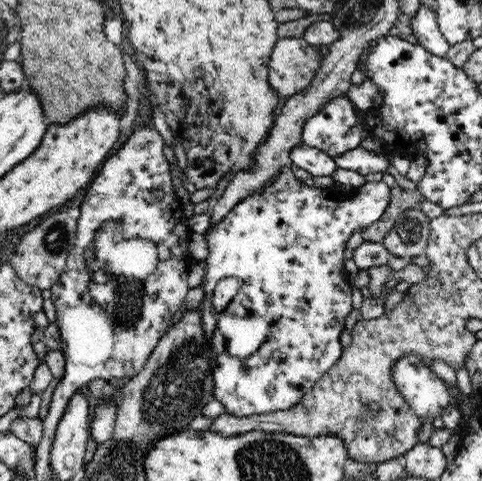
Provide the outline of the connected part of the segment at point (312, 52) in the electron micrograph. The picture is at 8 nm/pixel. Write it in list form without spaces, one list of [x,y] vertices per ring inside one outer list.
[[[303,38],[279,39],[268,64],[268,83],[272,91],[278,98],[303,92],[317,76],[323,58],[318,48]]]

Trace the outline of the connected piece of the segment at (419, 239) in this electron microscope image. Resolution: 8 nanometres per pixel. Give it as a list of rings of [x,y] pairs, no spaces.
[[[420,208],[405,210],[382,243],[394,256],[409,259],[422,255],[429,239],[430,221]]]

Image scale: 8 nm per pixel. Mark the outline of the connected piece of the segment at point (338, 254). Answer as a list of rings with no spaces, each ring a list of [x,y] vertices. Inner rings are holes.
[[[286,165],[281,167],[270,186],[264,188],[260,193],[254,193],[237,202],[234,208],[214,228],[206,231],[208,256],[204,259],[206,261],[206,274],[203,279],[204,295],[200,303],[200,313],[202,313],[202,328],[206,331],[206,337],[210,339],[210,349],[216,355],[216,366],[214,366],[214,372],[212,372],[212,379],[214,379],[212,393],[214,393],[214,398],[218,399],[226,407],[226,413],[237,417],[249,417],[291,409],[302,400],[302,397],[317,383],[317,380],[337,363],[343,349],[340,344],[340,334],[344,330],[344,320],[353,309],[353,284],[348,281],[348,276],[343,270],[345,261],[344,248],[352,232],[355,230],[361,232],[363,228],[379,220],[389,200],[390,187],[384,181],[366,181],[362,186],[354,188],[354,190],[340,190],[333,187],[321,189],[320,187],[308,186],[303,181],[300,181],[292,173],[290,165]],[[224,278],[236,278],[241,282],[241,286],[226,308],[216,310],[216,308],[212,307],[212,292],[214,292],[216,284]],[[240,320],[250,320],[252,322],[250,336],[240,326],[240,324],[248,324],[248,322],[240,322]]]

